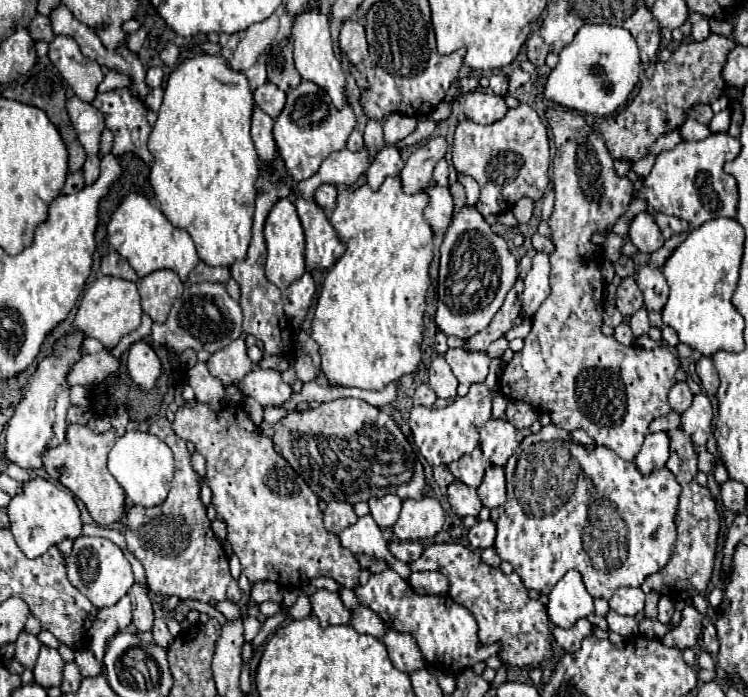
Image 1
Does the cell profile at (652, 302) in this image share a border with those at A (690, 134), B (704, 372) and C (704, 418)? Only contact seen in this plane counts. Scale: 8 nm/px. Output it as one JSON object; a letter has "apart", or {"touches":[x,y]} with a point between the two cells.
{"A":"apart","B":"apart","C":"apart"}

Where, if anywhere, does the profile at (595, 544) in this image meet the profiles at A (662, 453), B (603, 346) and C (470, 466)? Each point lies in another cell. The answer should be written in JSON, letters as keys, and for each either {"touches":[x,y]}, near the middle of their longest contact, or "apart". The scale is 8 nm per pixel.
{"A":{"touches":[642,472]},"B":{"touches":[614,451]},"C":"apart"}

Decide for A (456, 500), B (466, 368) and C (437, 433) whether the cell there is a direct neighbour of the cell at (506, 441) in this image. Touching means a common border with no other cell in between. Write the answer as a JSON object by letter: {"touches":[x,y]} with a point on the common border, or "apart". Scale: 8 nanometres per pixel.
{"A":"apart","B":"apart","C":{"touches":[479,431]}}

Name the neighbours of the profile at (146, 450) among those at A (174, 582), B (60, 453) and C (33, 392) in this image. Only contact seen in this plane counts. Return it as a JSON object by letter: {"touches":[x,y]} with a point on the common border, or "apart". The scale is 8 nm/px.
{"A":{"touches":[172,476]},"B":{"touches":[112,474]},"C":"apart"}

